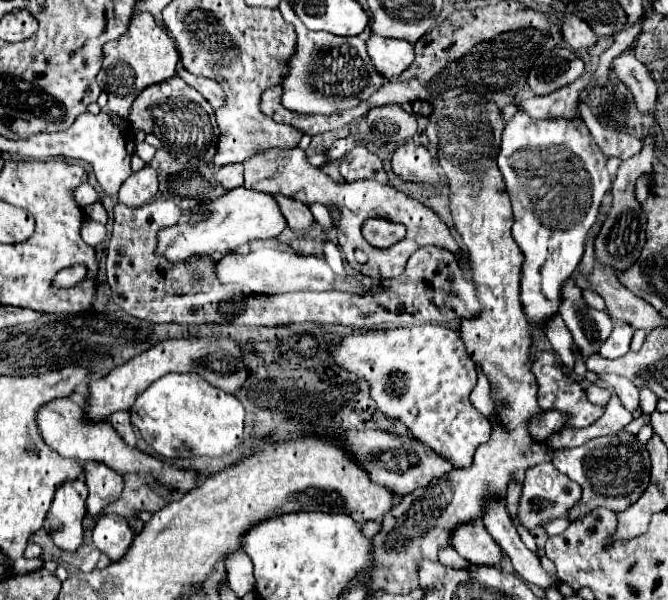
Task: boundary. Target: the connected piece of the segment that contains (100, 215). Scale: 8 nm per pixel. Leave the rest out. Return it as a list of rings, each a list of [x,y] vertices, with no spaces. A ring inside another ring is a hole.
[[[98,202],[86,206],[86,208],[84,208],[84,216],[86,216],[88,220],[100,222],[100,224],[106,224],[106,222],[108,222],[108,214],[106,214],[106,210],[102,208],[102,204],[98,204]]]

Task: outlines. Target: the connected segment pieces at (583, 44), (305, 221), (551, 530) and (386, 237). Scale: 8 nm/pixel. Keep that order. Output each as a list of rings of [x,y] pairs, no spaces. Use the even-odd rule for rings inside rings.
[[[568,14],[568,16],[564,18],[564,22],[562,22],[562,32],[564,32],[564,42],[566,42],[572,50],[590,48],[590,46],[594,46],[594,44],[598,42],[598,36],[592,32],[592,28],[590,28],[584,20],[580,20],[580,18],[572,16],[572,14]]]
[[[276,194],[274,198],[276,198],[290,230],[302,232],[302,230],[308,230],[312,226],[314,218],[312,218],[312,212],[308,206],[304,206],[302,202],[296,202],[294,198],[284,198],[282,194]]]
[[[556,518],[556,520],[550,520],[546,526],[544,526],[544,532],[548,536],[554,536],[554,534],[560,534],[566,530],[566,526],[570,526],[570,522],[566,518]]]
[[[370,218],[368,222],[364,222],[362,232],[370,244],[376,244],[378,248],[388,248],[390,244],[396,244],[398,240],[404,238],[406,228],[384,218]]]

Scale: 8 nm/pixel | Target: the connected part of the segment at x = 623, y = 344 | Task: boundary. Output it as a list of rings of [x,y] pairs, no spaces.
[[[616,326],[612,330],[612,334],[608,336],[608,342],[604,342],[604,346],[600,346],[598,354],[602,358],[618,358],[622,354],[626,354],[630,348],[630,338],[634,334],[632,326]]]

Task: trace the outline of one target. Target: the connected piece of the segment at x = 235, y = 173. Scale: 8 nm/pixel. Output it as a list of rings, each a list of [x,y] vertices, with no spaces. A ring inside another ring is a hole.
[[[226,164],[226,166],[218,168],[218,172],[214,174],[214,178],[226,190],[242,186],[244,184],[244,180],[242,180],[242,164]]]

